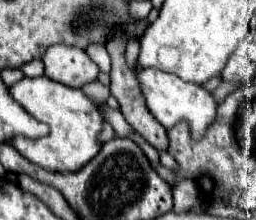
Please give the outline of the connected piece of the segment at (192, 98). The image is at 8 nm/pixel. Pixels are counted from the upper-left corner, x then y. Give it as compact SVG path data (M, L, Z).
M139 69L137 71L139 77L139 85L141 85L141 93L145 97L145 105L149 109L149 113L165 127L173 127L175 123L179 123L181 119L185 119L195 135L195 139L201 139L205 129L213 123L215 113L217 113L217 103L211 97L209 91L205 91L201 85L193 85L189 81L179 79L177 75L159 71L159 69Z

